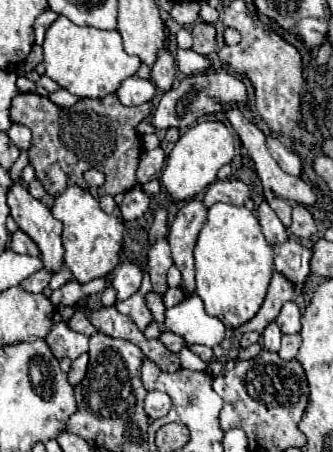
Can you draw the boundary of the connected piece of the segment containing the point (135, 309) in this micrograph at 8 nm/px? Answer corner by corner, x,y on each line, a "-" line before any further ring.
144,272
143,277
141,287
137,294
133,294
131,298
127,298
127,300
115,304
115,308
117,308
121,314
129,316
129,318
137,324
139,330
145,330
145,328
153,322
153,316
151,316
149,308
145,306
145,294
151,291
152,285
147,272

